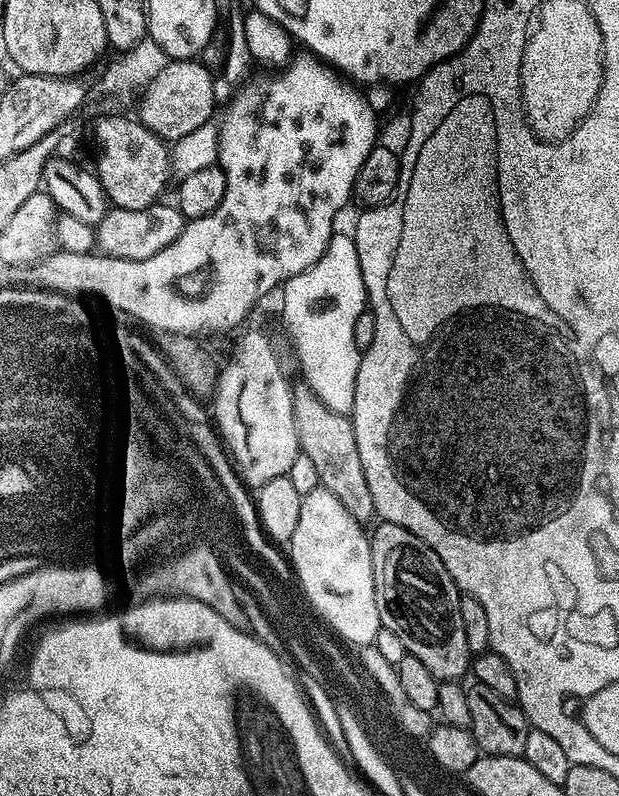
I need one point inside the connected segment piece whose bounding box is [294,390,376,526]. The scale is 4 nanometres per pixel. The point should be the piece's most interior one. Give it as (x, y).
(327, 439)

